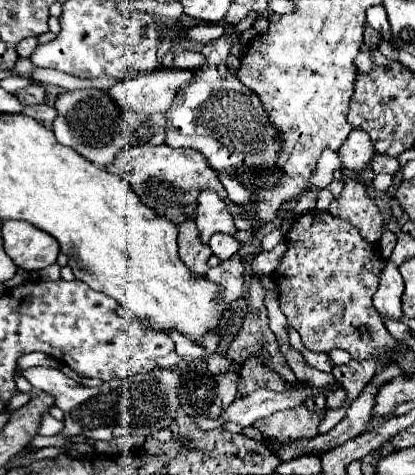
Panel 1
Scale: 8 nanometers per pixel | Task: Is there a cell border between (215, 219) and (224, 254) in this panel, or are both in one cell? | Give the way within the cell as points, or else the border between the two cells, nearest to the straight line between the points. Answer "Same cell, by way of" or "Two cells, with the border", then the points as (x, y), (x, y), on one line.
Two cells, with the border (208, 243), (210, 241), (210, 238), (212, 238), (212, 236), (214, 236), (214, 234), (217, 233), (226, 233), (234, 236)

